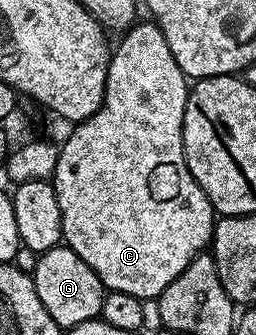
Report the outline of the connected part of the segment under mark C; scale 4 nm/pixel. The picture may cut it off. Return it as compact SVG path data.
M138 21L122 36L123 39L116 43L110 52L110 64L108 65L108 77L104 89L104 101L92 117L88 117L83 123L77 124L74 131L63 142L58 149L58 160L56 161L56 173L52 180L56 201L60 201L60 217L62 218L62 238L65 246L72 248L76 254L100 277L103 287L107 291L119 291L120 293L132 293L132 297L143 301L157 300L184 269L196 258L203 254L211 246L214 238L214 225L216 212L210 204L210 198L200 189L198 182L192 177L192 173L186 164L186 154L182 144L182 126L184 125L184 109L186 108L186 97L188 94L188 77L176 65L176 57L172 57L172 49L168 49L168 41L164 41L164 33L153 21Z

